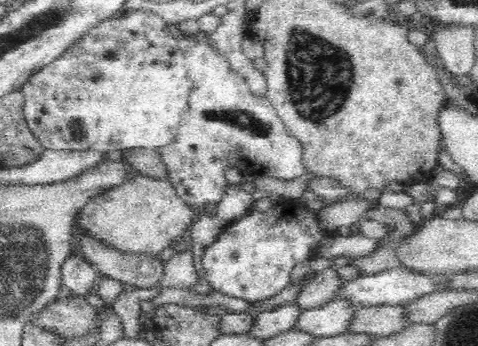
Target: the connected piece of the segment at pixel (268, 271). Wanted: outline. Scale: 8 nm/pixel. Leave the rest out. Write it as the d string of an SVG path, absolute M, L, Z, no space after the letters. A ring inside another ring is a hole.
M301 201L275 202L275 206L267 213L260 213L252 208L244 217L227 225L226 229L214 238L210 249L206 249L206 253L202 256L204 277L214 290L222 292L224 295L251 302L270 299L278 295L280 291L284 291L292 283L290 275L294 271L294 266L314 257L324 236L324 230L318 224L317 214Z

